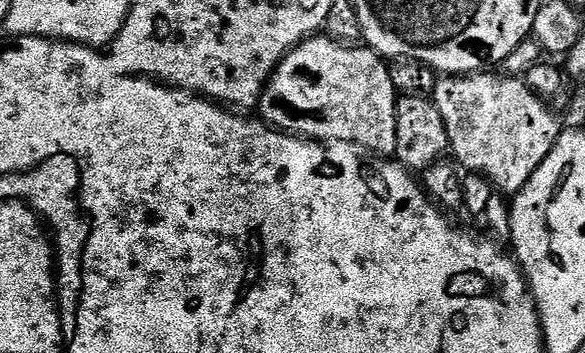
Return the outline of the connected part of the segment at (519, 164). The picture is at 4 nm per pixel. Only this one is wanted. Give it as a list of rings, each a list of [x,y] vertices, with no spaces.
[[[482,70],[467,76],[442,75],[436,81],[431,93],[433,105],[443,114],[443,126],[447,126],[447,138],[454,161],[465,172],[478,172],[493,183],[501,194],[516,194],[527,186],[531,174],[539,170],[543,158],[551,154],[555,142],[561,137],[563,124],[548,108],[542,97],[536,96],[524,82],[516,76],[498,74],[493,70]]]

